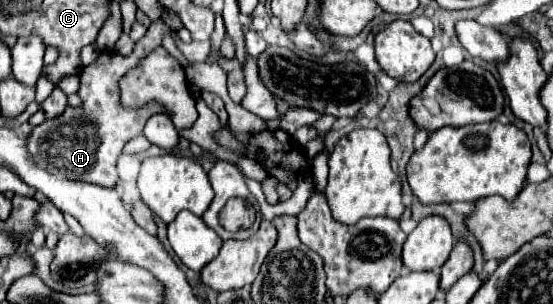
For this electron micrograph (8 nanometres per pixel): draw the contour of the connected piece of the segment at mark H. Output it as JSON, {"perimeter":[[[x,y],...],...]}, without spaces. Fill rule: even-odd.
{"perimeter":[[[157,19],[155,23],[149,25],[145,37],[135,43],[133,53],[123,57],[115,51],[101,51],[99,57],[83,67],[79,71],[79,91],[77,95],[81,97],[81,107],[69,107],[65,113],[45,119],[41,125],[33,127],[33,131],[27,137],[27,147],[29,155],[33,161],[41,165],[41,169],[65,177],[65,181],[87,181],[95,183],[101,187],[115,187],[117,183],[117,159],[125,147],[125,143],[137,135],[143,133],[145,121],[155,113],[161,111],[159,103],[149,103],[141,109],[123,109],[119,107],[119,89],[117,81],[131,69],[135,67],[145,55],[149,55],[155,47],[161,45],[161,37],[169,33],[169,27],[163,23],[163,19]]]}

